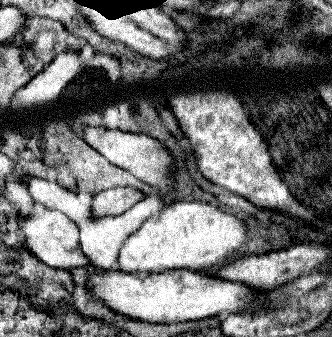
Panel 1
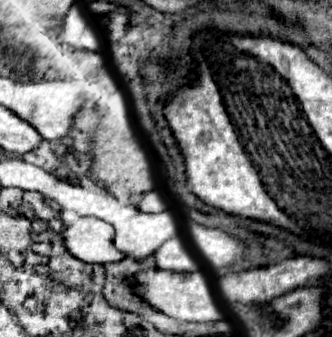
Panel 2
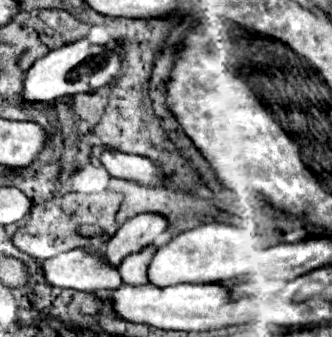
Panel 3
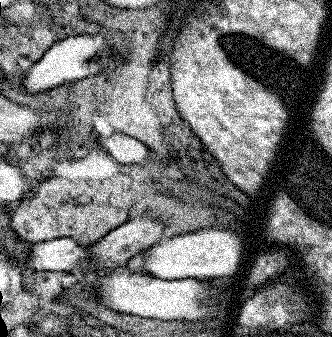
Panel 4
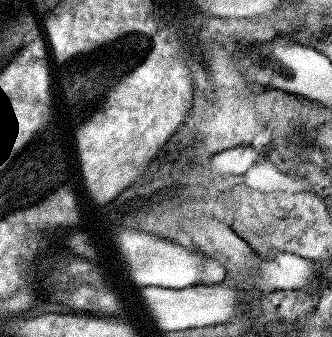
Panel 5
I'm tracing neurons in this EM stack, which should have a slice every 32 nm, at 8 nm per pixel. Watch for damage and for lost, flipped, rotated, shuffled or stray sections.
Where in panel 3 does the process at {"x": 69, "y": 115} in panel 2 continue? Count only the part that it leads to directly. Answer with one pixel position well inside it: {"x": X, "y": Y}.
{"x": 17, "y": 143}

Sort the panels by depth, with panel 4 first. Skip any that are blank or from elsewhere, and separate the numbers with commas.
4, 5, 3, 1, 2

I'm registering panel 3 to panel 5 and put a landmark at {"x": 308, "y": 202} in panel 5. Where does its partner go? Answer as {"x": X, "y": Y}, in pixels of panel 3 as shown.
{"x": 48, "y": 205}

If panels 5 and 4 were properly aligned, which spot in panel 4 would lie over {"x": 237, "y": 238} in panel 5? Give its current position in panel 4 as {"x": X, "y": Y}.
{"x": 120, "y": 228}

